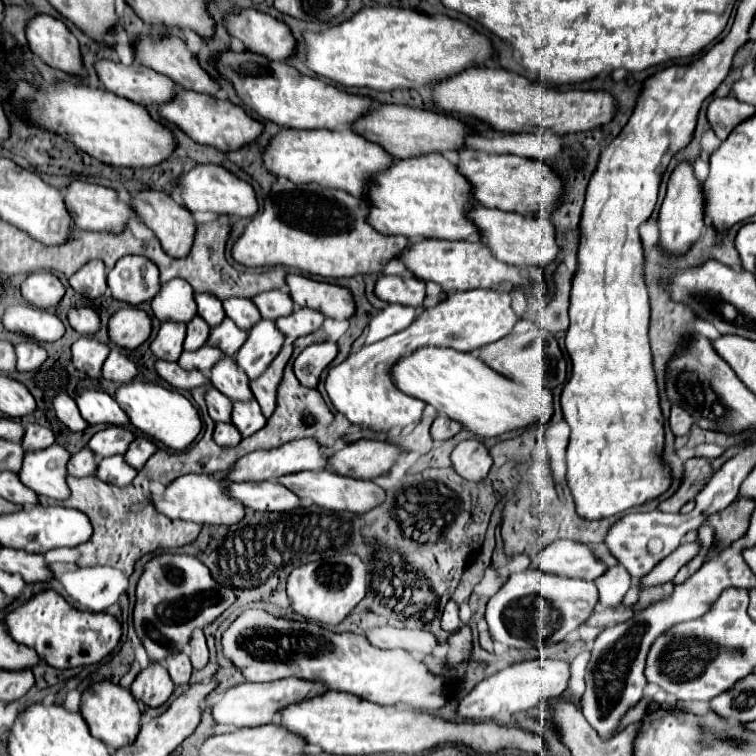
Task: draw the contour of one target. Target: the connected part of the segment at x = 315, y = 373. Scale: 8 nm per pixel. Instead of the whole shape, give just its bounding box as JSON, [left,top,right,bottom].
[293,341,337,389]

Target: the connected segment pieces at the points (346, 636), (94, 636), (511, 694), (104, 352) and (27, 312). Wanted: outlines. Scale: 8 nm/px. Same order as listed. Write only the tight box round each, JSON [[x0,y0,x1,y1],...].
[[221,609,449,711],[5,591,121,669],[459,659,571,721],[71,337,109,379],[3,305,65,341]]

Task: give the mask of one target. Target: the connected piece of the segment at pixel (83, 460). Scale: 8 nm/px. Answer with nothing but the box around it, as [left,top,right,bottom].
[69,449,97,477]

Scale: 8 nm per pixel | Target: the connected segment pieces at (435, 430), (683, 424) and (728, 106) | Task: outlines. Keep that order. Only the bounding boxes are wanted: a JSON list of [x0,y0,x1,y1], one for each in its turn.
[[431,415,461,439],[669,405,693,437],[707,97,755,141]]

